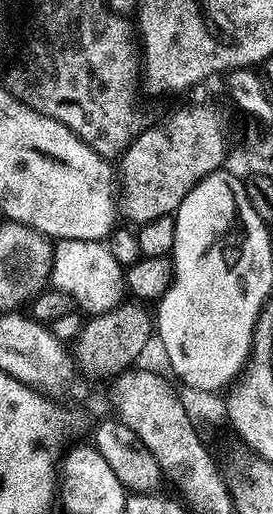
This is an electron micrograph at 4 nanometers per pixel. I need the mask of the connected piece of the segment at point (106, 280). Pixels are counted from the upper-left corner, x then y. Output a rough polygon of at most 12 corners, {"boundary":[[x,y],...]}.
{"boundary":[[99,242],[56,243],[51,286],[90,315],[126,297],[125,270]]}

